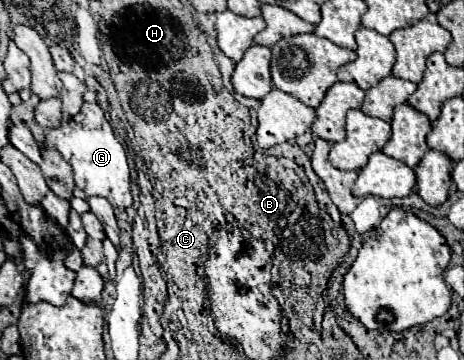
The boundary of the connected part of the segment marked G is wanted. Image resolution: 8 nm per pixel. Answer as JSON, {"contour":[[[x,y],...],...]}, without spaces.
{"contour":[[[85,103],[81,111],[65,125],[51,129],[45,141],[55,147],[65,161],[73,167],[75,185],[89,197],[101,195],[109,199],[113,207],[129,207],[131,191],[129,191],[129,165],[123,145],[115,139],[109,121],[105,119],[103,109],[97,103]]]}

